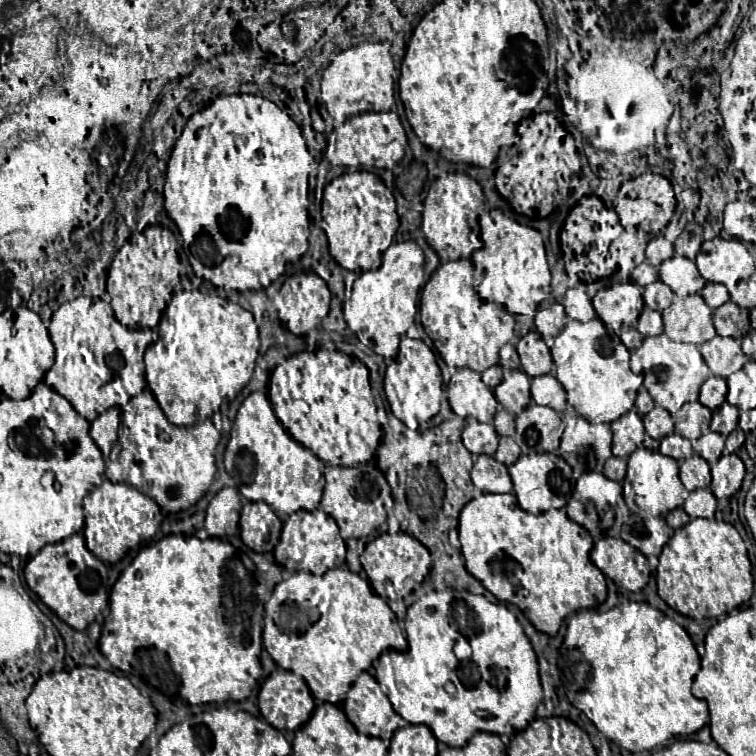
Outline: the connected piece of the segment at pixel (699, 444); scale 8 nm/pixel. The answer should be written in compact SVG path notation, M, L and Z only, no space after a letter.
M707 431L693 443L693 447L695 447L697 455L701 455L703 459L709 461L709 465L713 465L725 451L725 437L715 431Z

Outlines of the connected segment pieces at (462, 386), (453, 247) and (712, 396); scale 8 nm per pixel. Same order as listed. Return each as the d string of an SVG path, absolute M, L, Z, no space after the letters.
M455 369L451 373L447 401L451 411L461 419L491 423L497 413L493 391L481 381L481 375L471 369Z
M451 173L447 177L437 179L423 203L423 213L421 213L421 231L427 239L427 243L437 251L441 261L451 261L451 259L461 259L461 257L471 257L473 249L467 239L469 235L469 223L467 217L475 209L479 209L483 201L483 191L481 185L463 173Z
M709 375L699 389L699 403L709 409L717 409L725 401L725 395L727 395L725 379L717 375Z

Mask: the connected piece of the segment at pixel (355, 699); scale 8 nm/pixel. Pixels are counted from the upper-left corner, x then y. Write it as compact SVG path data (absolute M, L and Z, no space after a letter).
M361 673L353 681L345 701L345 715L361 735L379 739L389 739L399 725L399 715L369 673Z

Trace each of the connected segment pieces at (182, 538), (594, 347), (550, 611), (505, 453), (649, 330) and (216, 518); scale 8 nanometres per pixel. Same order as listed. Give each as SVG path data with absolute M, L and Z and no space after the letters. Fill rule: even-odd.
M171 533L163 539L147 545L147 549L138 551L131 563L121 572L116 582L109 591L109 617L105 619L103 627L101 627L101 635L99 635L99 647L101 653L109 659L109 663L125 673L127 677L135 677L139 683L149 685L155 691L161 691L165 697L171 699L171 695L179 695L181 699L185 699L191 705L197 703L207 703L207 701L221 701L221 699L241 699L249 693L251 685L257 681L261 669L259 669L259 647L261 647L261 635L263 635L263 619L265 619L265 603L271 597L271 591L277 583L277 571L279 565L275 563L275 559L269 553L255 553L249 551L249 547L245 547L245 543L241 541L227 541L227 539L197 539L195 535L179 535L179 533ZM229 551L239 551L237 555L237 563L229 561Z
M599 317L589 321L567 319L555 337L551 355L557 367L555 377L565 387L567 401L583 419L591 423L611 423L633 407L643 377L631 371L627 347Z
M483 493L471 499L459 515L459 545L465 559L465 569L497 599L515 603L531 621L531 625L543 633L555 633L561 619L573 611L585 609L595 603L597 595L605 591L603 573L591 563L589 551L593 539L587 529L567 517L563 509L549 509L543 513L527 513L519 507L517 497L507 493Z
M501 437L499 439L499 447L497 447L495 457L505 465L515 463L515 459L519 457L519 445L513 441L513 437Z
M643 309L637 321L637 331L647 337L647 335L661 335L663 333L663 325L661 325L661 313L653 311L653 309Z
M223 487L215 493L215 497L209 501L207 513L205 513L205 529L213 537L229 535L237 527L241 509L241 497L237 489Z

